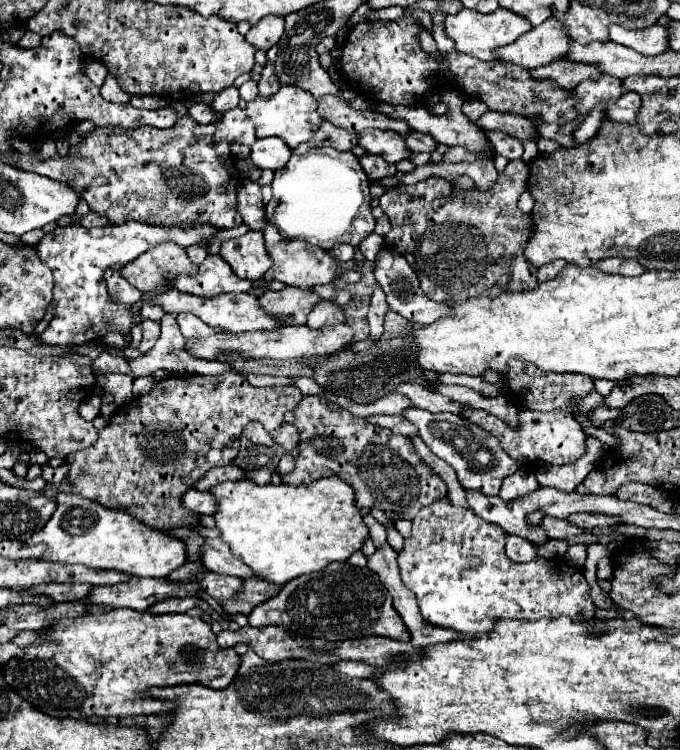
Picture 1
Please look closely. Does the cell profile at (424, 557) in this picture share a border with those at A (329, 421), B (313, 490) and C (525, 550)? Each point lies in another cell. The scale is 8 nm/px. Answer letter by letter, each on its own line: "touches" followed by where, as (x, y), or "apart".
A: touches (427, 505)
B: apart
C: touches (510, 558)

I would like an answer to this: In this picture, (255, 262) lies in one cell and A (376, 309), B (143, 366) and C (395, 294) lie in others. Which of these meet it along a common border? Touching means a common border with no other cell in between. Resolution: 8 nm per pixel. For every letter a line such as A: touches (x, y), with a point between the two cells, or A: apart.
A: apart
B: apart
C: apart

